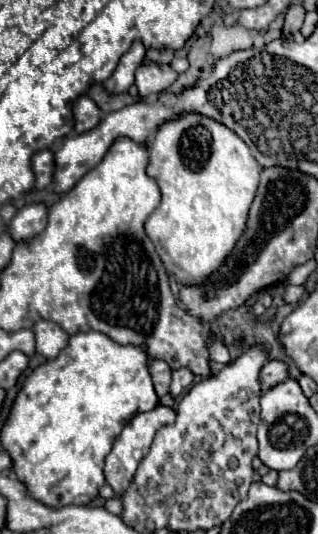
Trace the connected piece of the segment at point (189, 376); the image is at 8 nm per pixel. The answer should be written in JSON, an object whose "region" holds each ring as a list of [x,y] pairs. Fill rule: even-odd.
{"region":[[[177,368],[173,372],[173,380],[171,380],[171,394],[179,396],[191,382],[193,382],[195,374],[189,368]]]}

